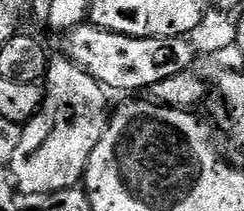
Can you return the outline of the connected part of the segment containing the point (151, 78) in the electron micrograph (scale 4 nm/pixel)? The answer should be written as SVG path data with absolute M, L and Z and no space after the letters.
M87 21L66 32L62 39L62 54L112 92L113 90L131 91L127 93L146 92L153 85L157 85L157 81L165 81L165 77L177 77L177 73L192 70L194 63L191 62L195 59L195 51L191 48L190 38L125 37L121 33L109 33L100 27L92 27Z

